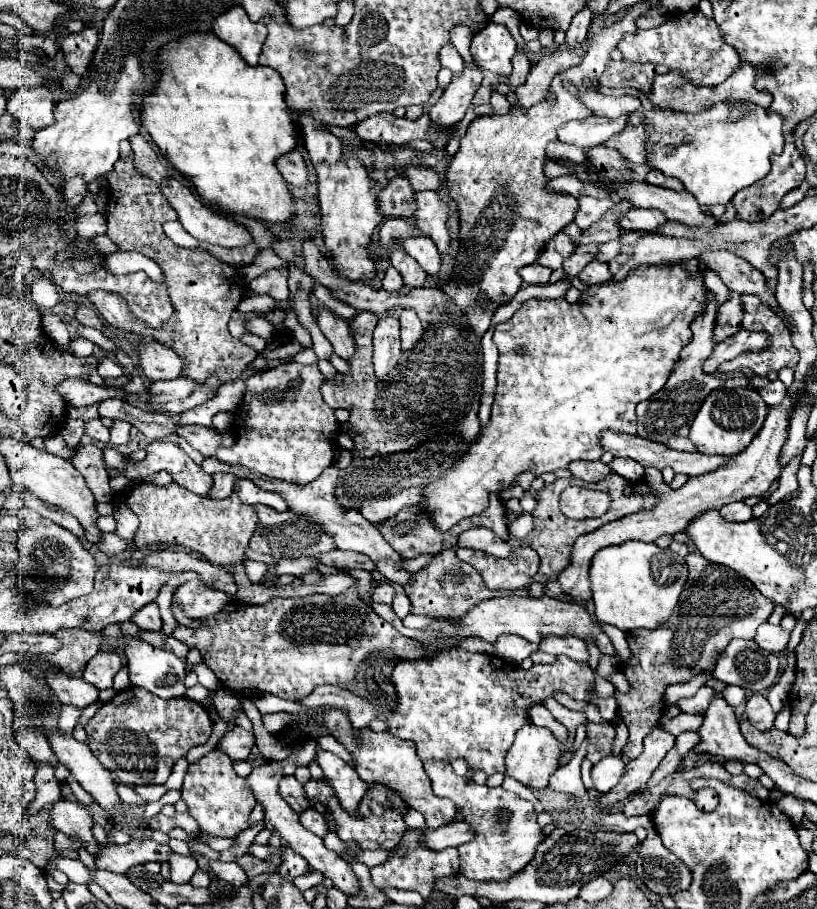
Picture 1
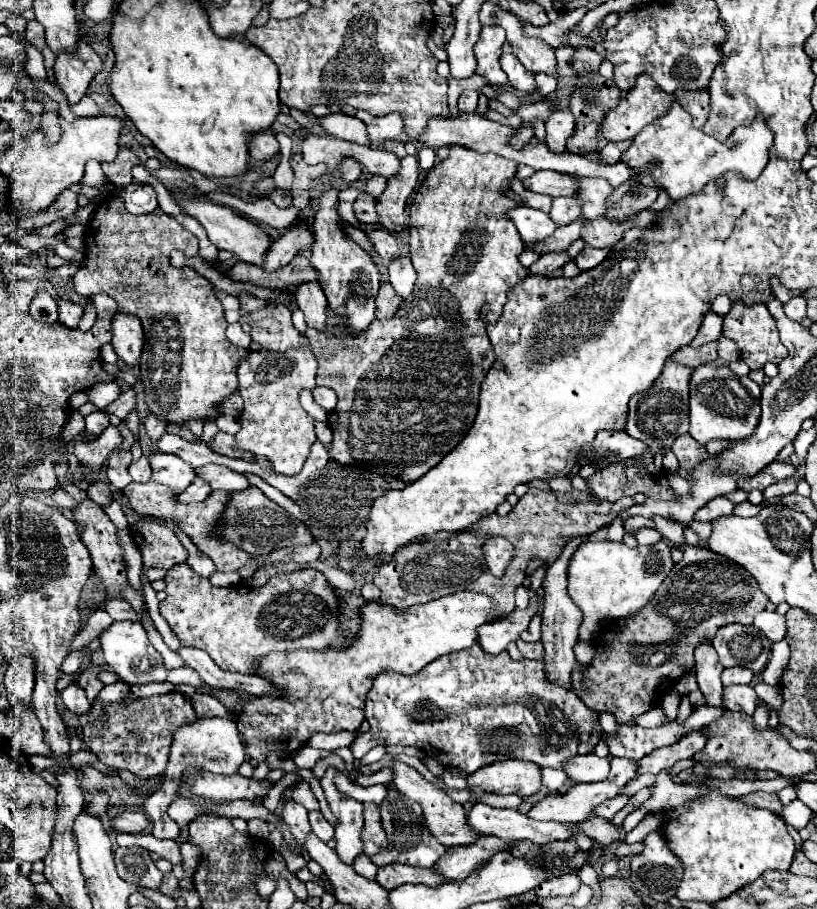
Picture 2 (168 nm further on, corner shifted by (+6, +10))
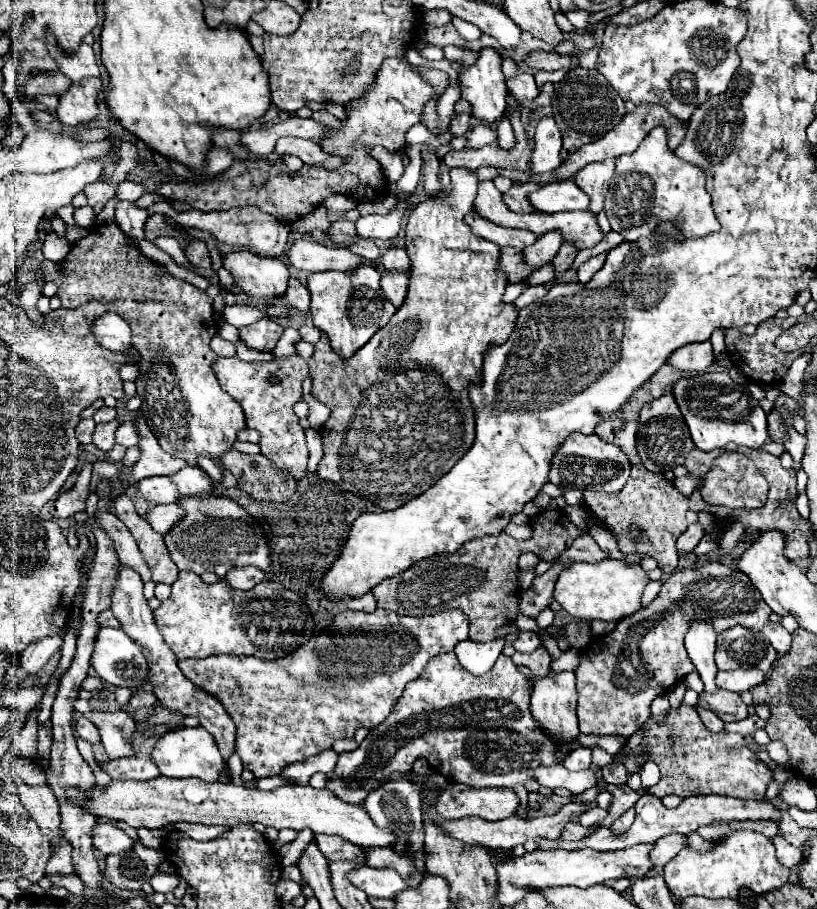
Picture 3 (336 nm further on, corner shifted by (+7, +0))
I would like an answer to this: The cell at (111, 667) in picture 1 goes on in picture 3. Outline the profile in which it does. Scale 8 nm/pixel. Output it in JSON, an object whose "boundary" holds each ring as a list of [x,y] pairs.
{"boundary":[[[84,699],[75,701],[74,709],[98,727],[102,743],[104,743],[110,759],[120,759],[120,757],[130,757],[132,755],[132,749],[130,749],[128,741],[132,739],[136,723],[127,712],[123,710],[114,713],[92,711],[90,705],[88,705],[88,700]]]}

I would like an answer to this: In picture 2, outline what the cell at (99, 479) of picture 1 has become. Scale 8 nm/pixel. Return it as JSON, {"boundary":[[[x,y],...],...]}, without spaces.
{"boundary":[[[91,483],[91,487],[87,489],[87,495],[89,495],[89,499],[93,499],[99,507],[107,507],[107,505],[111,505],[111,501],[113,501],[113,493],[111,493],[109,485],[105,485],[105,483]]]}

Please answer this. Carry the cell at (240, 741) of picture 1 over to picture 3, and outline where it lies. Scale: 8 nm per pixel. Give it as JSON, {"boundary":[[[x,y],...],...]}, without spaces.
{"boundary":[[[184,727],[164,733],[156,743],[154,761],[160,773],[166,777],[198,777],[206,783],[220,783],[226,769],[226,761],[220,753],[220,747],[216,745],[216,739],[204,727]]]}

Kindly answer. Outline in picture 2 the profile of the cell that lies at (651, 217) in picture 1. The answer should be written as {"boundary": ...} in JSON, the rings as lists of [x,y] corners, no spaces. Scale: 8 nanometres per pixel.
{"boundary":[[[573,177],[577,179],[577,199],[581,201],[581,213],[585,219],[597,219],[601,217],[607,207],[605,199],[611,195],[611,185],[605,179],[585,179],[585,177]]]}

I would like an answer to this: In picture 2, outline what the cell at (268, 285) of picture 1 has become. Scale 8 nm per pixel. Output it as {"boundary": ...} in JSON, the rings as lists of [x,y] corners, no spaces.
{"boundary":[[[307,223],[295,225],[287,233],[283,233],[277,241],[273,241],[267,257],[265,257],[265,271],[277,271],[279,267],[287,265],[295,255],[301,255],[313,245],[313,233],[307,229]]]}

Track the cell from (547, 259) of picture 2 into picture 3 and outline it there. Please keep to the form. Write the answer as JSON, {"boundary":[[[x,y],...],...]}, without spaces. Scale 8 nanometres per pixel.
{"boundary":[[[530,285],[530,287],[526,287],[524,293],[514,301],[514,305],[516,305],[518,309],[522,309],[522,307],[526,307],[526,305],[538,301],[538,299],[542,299],[544,295],[546,295],[546,287],[544,287],[544,285]]]}

